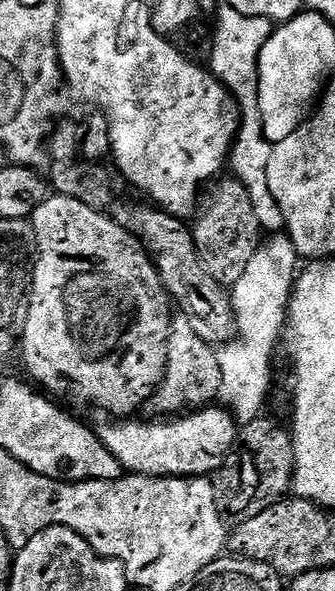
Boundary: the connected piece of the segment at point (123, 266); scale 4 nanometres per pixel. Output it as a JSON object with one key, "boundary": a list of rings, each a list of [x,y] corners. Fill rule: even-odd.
{"boundary":[[[50,195],[33,211],[31,223],[37,235],[33,290],[29,293],[27,326],[19,345],[26,370],[48,393],[58,392],[69,400],[94,404],[113,418],[132,417],[165,376],[167,338],[175,315],[152,256],[137,237],[123,230],[105,212],[96,212],[75,198]]]}

